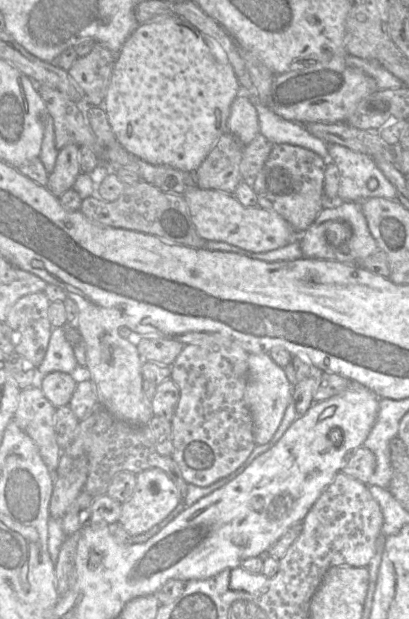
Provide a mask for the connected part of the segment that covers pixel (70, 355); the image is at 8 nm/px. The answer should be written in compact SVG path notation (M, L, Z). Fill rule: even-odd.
M65 328L52 329L47 352L37 367L39 376L45 376L52 372L72 374L77 365L73 346L65 337Z

